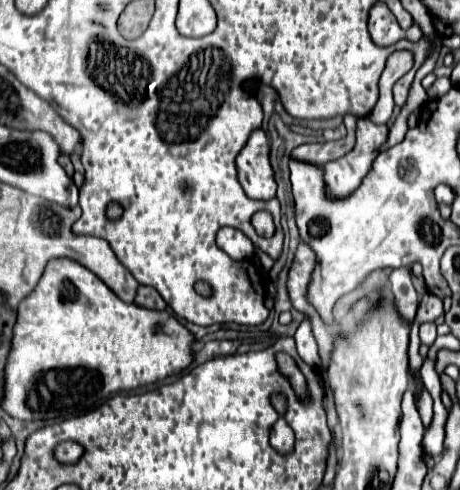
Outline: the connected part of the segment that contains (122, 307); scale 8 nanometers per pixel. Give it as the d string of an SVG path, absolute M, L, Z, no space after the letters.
M69 258L51 260L47 264L47 270L41 276L39 284L35 286L35 290L19 304L19 316L17 316L17 324L15 324L15 336L13 336L13 350L11 350L9 362L5 366L3 410L7 414L11 414L13 418L19 418L19 420L49 420L49 418L69 418L69 416L87 414L87 412L99 408L103 404L103 400L111 398L109 394L113 394L113 392L123 392L123 390L129 392L129 390L135 390L139 386L155 384L159 380L165 380L167 376L183 372L195 360L193 342L195 342L195 336L183 324L179 324L179 320L171 312L167 312L167 310L149 310L149 308L137 306L135 302L127 304L99 276L95 276L91 270L77 264L75 260L69 260Z

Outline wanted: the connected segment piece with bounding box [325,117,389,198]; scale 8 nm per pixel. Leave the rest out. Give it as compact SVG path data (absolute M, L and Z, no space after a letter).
M368 117L358 119L354 149L339 160L325 164L325 184L329 196L343 198L361 184L381 146L387 142L387 134L387 126L377 126Z

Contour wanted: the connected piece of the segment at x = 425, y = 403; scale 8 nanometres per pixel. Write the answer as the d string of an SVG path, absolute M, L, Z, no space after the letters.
M423 390L423 394L417 400L417 408L419 408L420 417L423 420L423 426L429 428L433 418L433 400L429 398L429 394L425 390Z

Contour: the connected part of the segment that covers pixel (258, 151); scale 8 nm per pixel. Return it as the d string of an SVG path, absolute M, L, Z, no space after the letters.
M259 128L249 136L247 146L237 156L239 182L249 198L269 200L275 196L275 172L269 160L269 152L269 140Z

